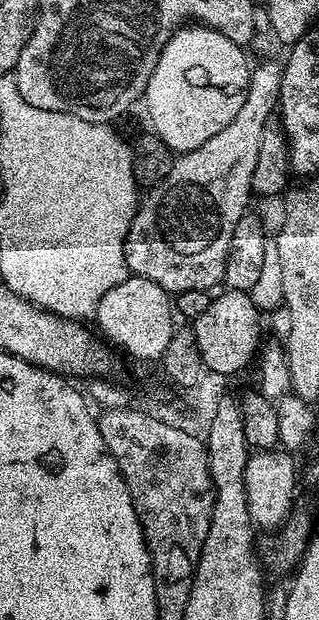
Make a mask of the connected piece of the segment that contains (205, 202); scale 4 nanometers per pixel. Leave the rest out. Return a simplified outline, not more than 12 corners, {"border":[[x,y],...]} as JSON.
{"border":[[283,65],[233,123],[176,156],[125,239],[166,293],[214,290],[253,198]]}

